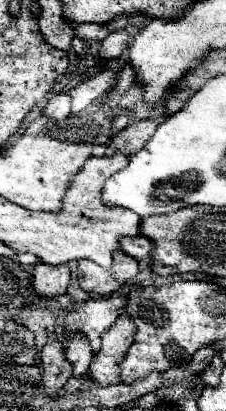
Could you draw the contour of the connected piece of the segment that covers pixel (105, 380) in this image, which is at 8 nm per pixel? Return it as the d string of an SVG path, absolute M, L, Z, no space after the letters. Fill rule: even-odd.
M120 316L112 328L102 334L102 348L92 358L90 376L100 386L120 384L120 364L126 350L134 342L134 320L130 316Z

